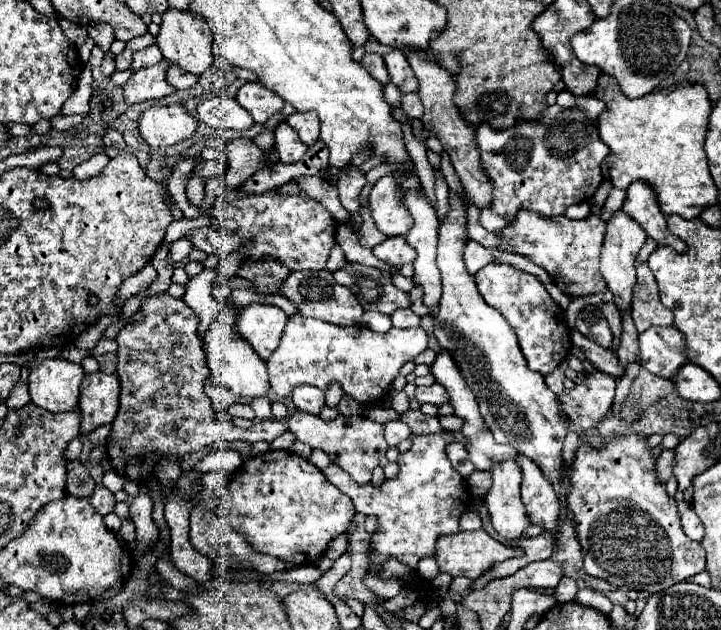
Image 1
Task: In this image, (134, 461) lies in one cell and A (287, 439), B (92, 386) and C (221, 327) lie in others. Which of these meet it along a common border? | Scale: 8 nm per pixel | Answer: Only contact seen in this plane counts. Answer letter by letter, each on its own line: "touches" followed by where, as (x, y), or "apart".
A: touches (279, 435)
B: touches (119, 396)
C: touches (205, 357)

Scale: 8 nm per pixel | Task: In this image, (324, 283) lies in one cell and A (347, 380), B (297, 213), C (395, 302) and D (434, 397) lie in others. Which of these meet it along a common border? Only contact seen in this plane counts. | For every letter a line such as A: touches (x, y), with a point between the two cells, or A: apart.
A: touches (327, 321)
B: touches (307, 269)
C: touches (350, 289)
D: apart

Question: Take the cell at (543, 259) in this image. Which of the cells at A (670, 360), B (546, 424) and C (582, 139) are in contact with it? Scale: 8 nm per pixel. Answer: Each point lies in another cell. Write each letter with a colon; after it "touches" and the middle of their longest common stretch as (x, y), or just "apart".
A: apart
B: touches (467, 220)
C: touches (534, 212)

